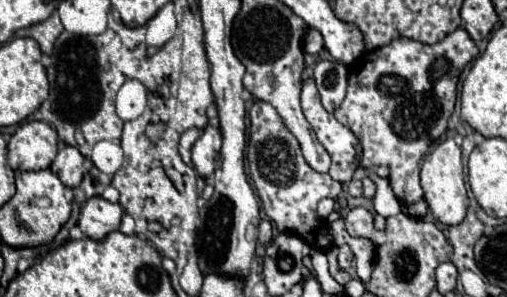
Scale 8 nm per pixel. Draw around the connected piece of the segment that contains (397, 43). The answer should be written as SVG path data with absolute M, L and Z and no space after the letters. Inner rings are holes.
M457 29L435 45L425 45L407 37L393 39L385 47L367 51L361 55L361 61L355 61L349 67L347 95L337 107L335 117L359 139L361 167L387 165L393 193L405 203L423 197L419 161L429 145L447 131L447 121L455 107L459 73L477 57L477 53L479 49L473 39L469 39L469 33Z

